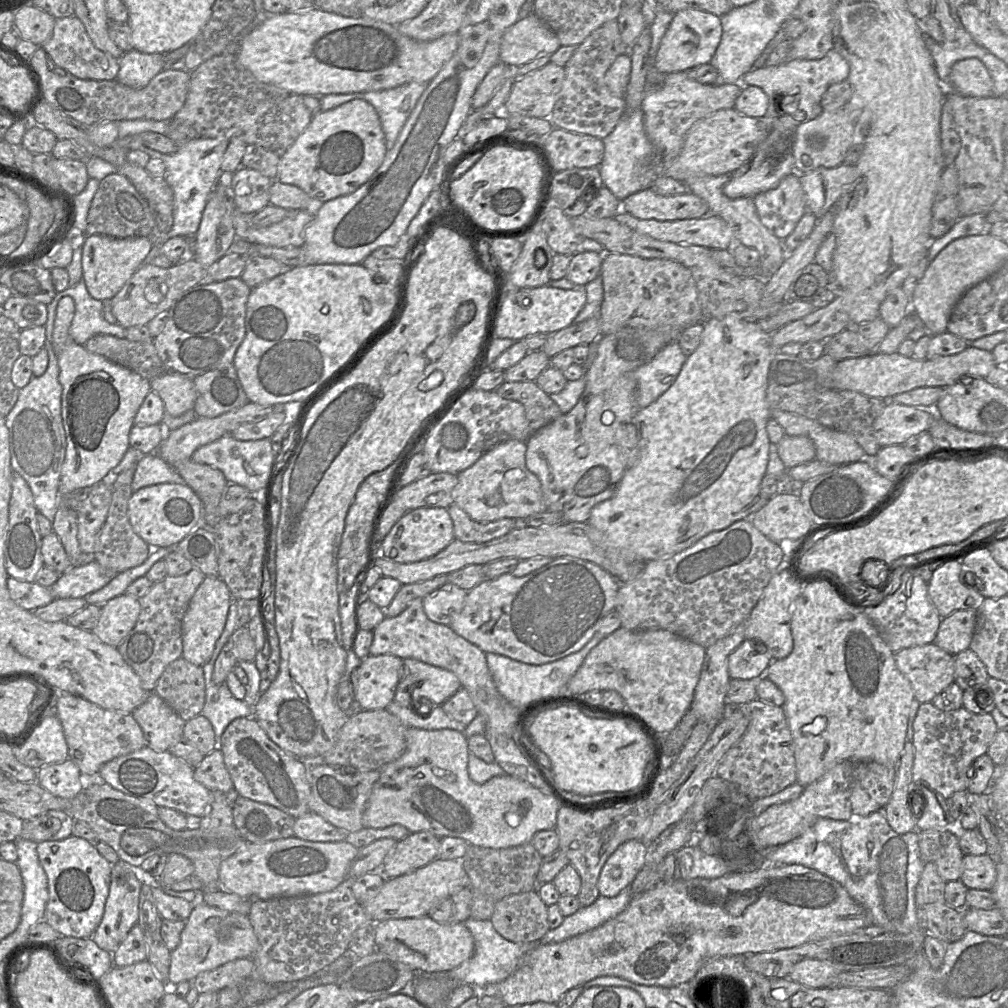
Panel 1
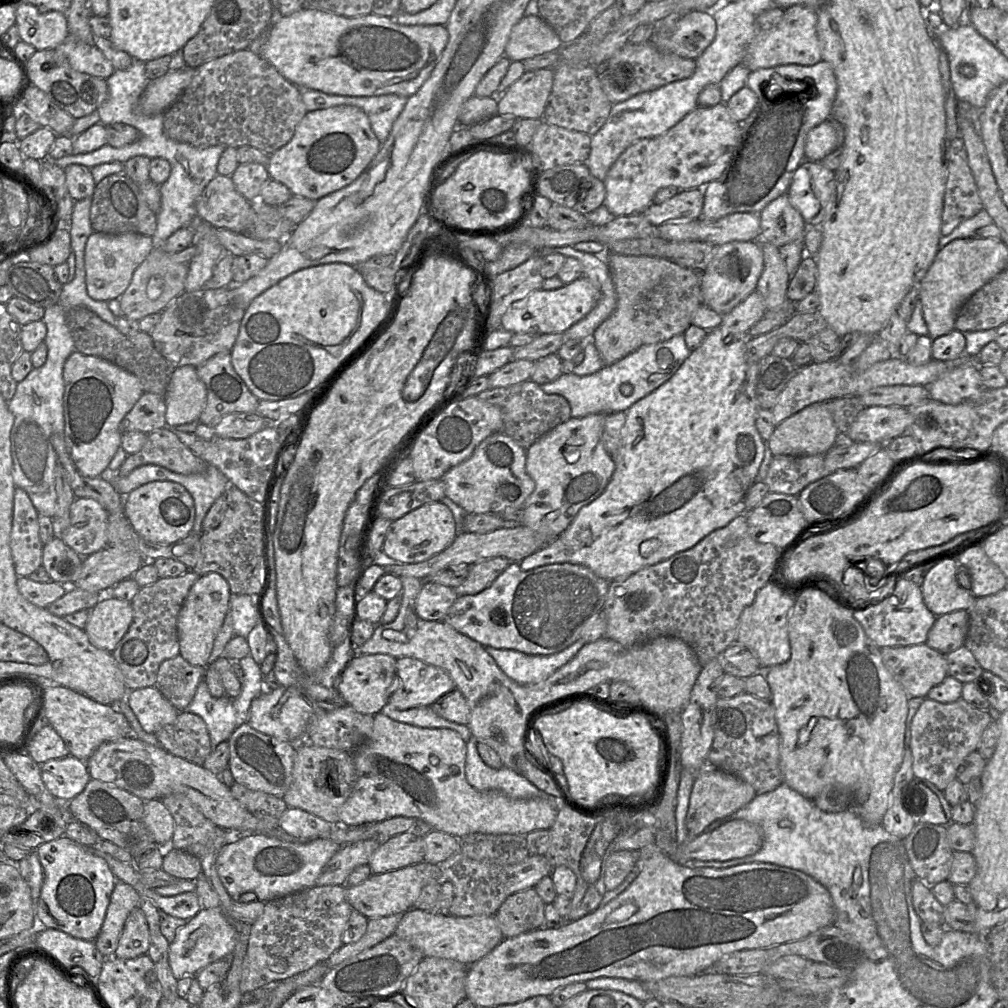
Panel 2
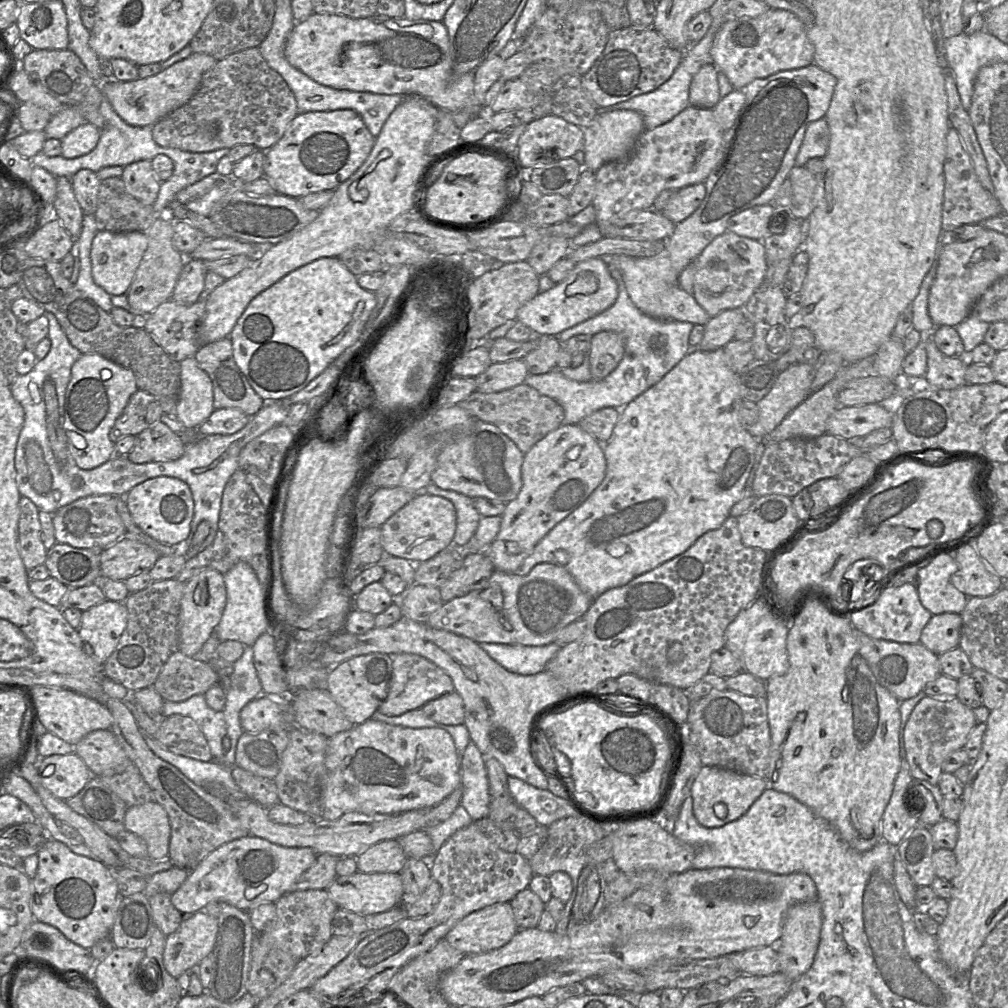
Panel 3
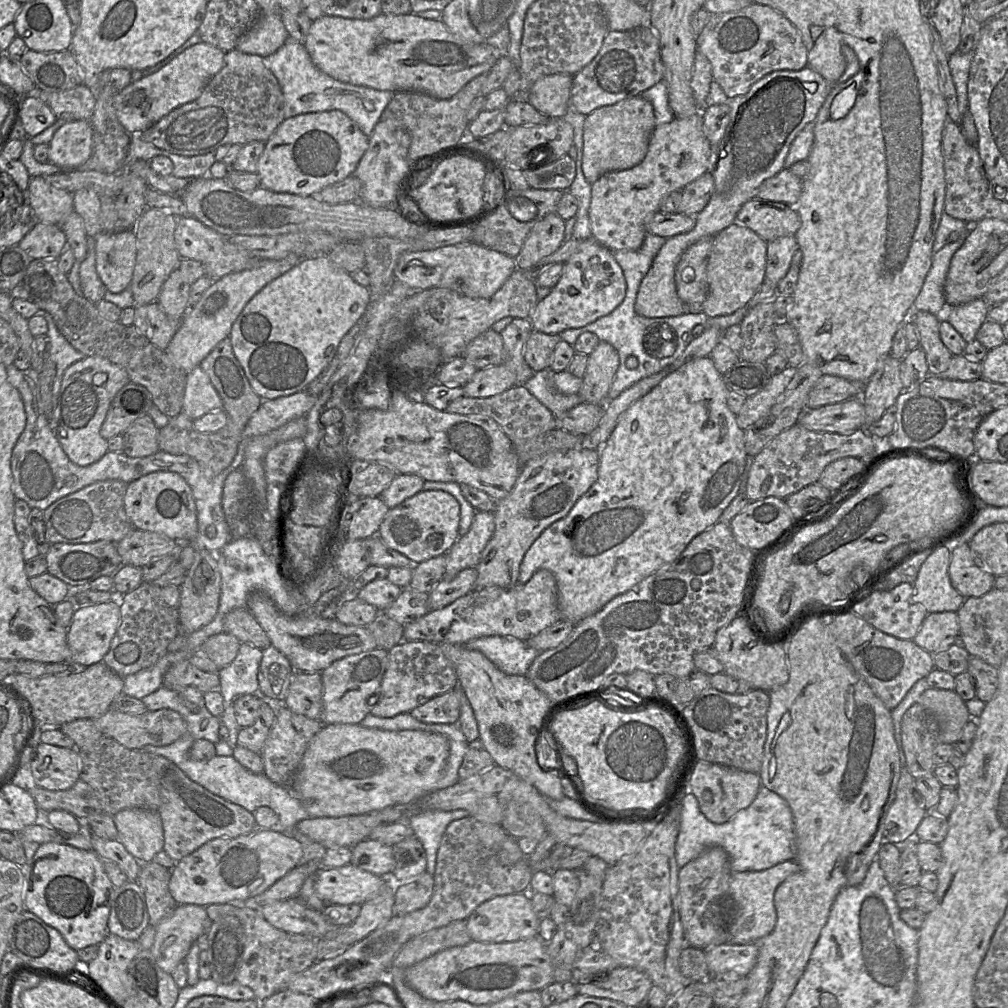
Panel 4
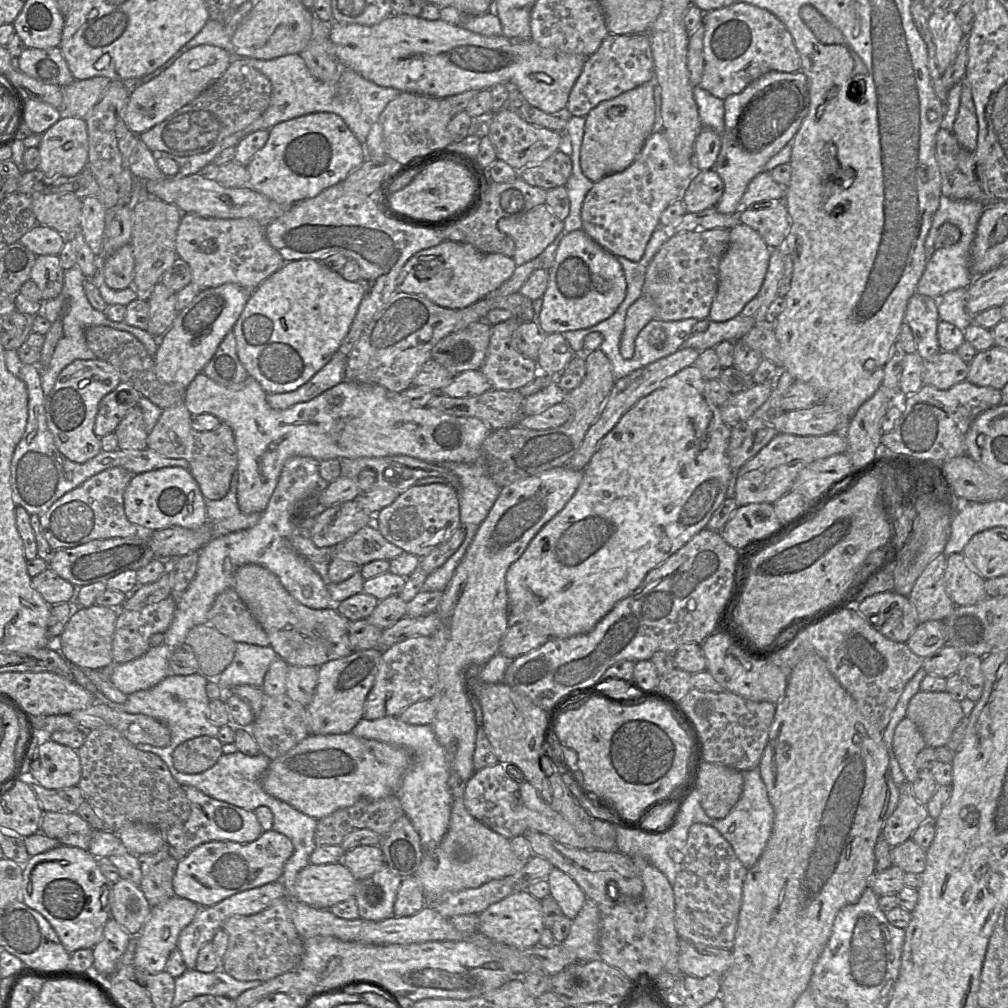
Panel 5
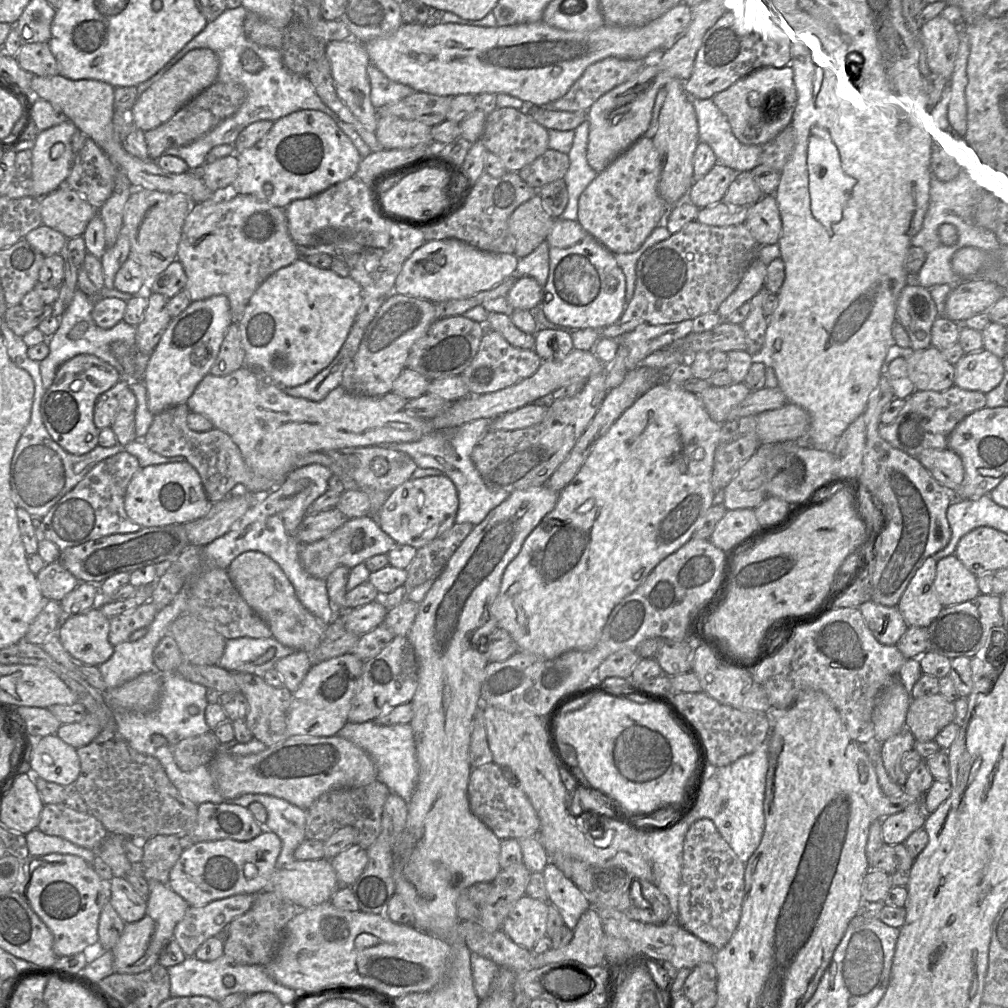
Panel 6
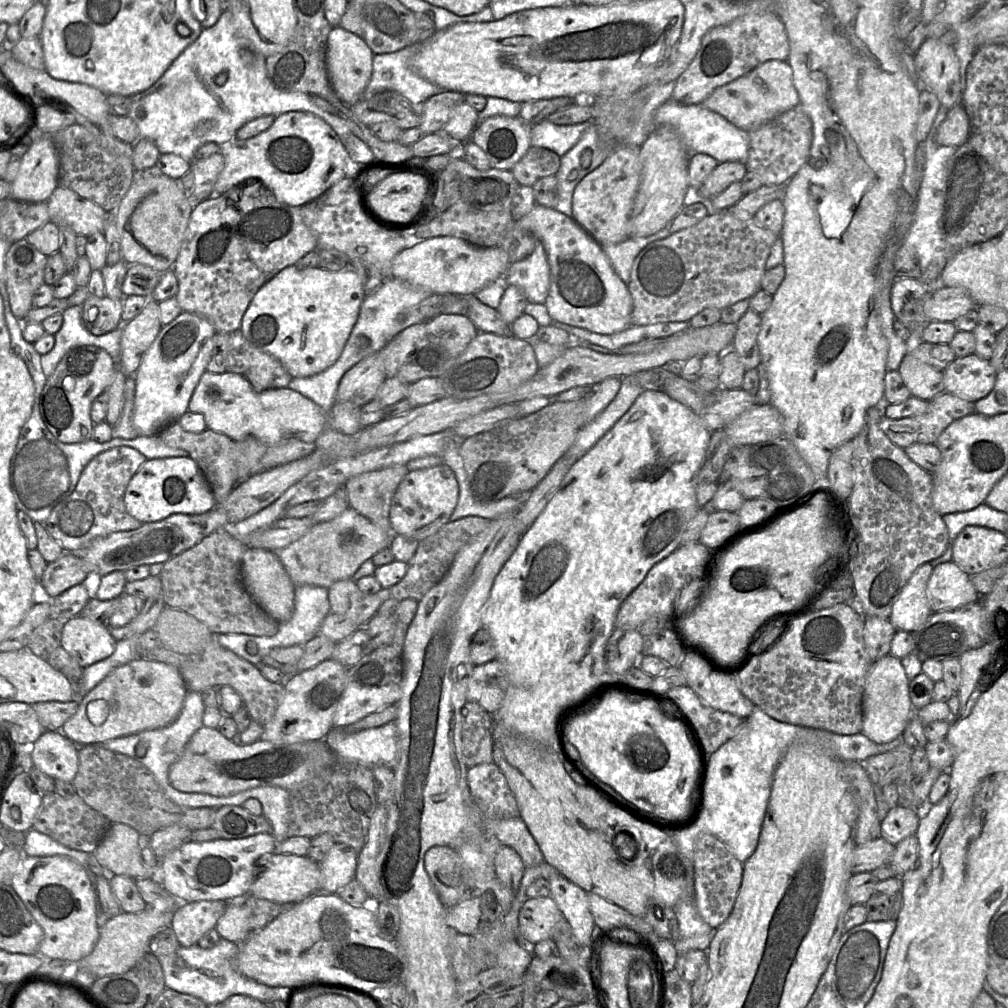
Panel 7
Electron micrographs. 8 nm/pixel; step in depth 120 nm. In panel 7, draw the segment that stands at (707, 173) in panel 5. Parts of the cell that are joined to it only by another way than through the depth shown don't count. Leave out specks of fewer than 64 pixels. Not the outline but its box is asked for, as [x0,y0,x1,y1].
[697,161,747,200]

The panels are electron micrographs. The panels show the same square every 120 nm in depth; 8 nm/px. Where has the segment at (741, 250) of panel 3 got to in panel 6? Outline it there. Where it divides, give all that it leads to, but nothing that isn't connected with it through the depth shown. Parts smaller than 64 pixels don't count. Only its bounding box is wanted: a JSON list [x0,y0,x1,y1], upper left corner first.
[716,258,767,320]

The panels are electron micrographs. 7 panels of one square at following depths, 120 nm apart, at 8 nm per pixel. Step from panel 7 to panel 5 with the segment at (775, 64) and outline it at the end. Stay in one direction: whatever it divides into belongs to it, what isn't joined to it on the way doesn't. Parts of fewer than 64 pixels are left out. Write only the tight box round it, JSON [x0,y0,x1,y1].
[712,71,810,214]

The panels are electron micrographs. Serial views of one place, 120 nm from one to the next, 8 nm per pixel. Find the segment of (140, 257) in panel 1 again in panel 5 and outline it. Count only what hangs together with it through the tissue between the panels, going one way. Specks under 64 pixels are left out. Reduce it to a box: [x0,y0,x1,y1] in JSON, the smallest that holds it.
[103,243,134,290]

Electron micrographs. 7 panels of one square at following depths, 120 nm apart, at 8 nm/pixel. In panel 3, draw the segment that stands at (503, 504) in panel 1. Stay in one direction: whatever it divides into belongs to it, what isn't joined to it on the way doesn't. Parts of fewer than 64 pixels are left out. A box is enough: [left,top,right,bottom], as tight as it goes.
[431,420,524,504]

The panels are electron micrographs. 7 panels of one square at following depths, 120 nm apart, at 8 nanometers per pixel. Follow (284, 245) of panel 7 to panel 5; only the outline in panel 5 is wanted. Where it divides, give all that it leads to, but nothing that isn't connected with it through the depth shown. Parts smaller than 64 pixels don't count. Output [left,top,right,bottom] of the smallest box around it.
[176,214,286,292]

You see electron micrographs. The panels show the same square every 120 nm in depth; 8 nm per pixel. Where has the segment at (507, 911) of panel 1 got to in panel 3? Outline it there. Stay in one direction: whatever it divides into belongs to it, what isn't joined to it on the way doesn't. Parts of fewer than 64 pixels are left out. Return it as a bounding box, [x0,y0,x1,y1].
[509,888,545,930]

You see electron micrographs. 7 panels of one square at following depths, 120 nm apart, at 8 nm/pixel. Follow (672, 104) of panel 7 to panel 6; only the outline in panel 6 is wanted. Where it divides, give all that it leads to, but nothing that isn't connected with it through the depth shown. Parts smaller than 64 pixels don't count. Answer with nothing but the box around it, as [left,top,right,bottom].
[691,98,762,172]

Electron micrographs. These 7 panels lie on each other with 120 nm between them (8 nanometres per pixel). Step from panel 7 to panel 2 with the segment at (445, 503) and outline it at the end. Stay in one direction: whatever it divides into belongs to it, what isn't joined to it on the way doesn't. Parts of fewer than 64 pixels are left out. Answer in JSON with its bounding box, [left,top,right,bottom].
[381,501,457,564]

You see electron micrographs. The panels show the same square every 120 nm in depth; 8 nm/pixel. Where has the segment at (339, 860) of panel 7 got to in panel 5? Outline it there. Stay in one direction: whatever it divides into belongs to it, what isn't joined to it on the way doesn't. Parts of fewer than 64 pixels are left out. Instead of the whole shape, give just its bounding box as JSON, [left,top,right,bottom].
[341,845,385,881]

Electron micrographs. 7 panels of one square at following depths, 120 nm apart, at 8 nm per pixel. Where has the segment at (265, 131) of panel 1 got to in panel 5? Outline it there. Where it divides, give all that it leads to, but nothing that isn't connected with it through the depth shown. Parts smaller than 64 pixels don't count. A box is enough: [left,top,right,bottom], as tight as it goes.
[139,59,272,157]

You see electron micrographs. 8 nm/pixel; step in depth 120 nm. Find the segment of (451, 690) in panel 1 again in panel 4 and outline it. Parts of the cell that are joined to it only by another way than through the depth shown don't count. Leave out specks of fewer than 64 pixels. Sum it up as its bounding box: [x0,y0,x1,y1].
[370,640,458,718]

